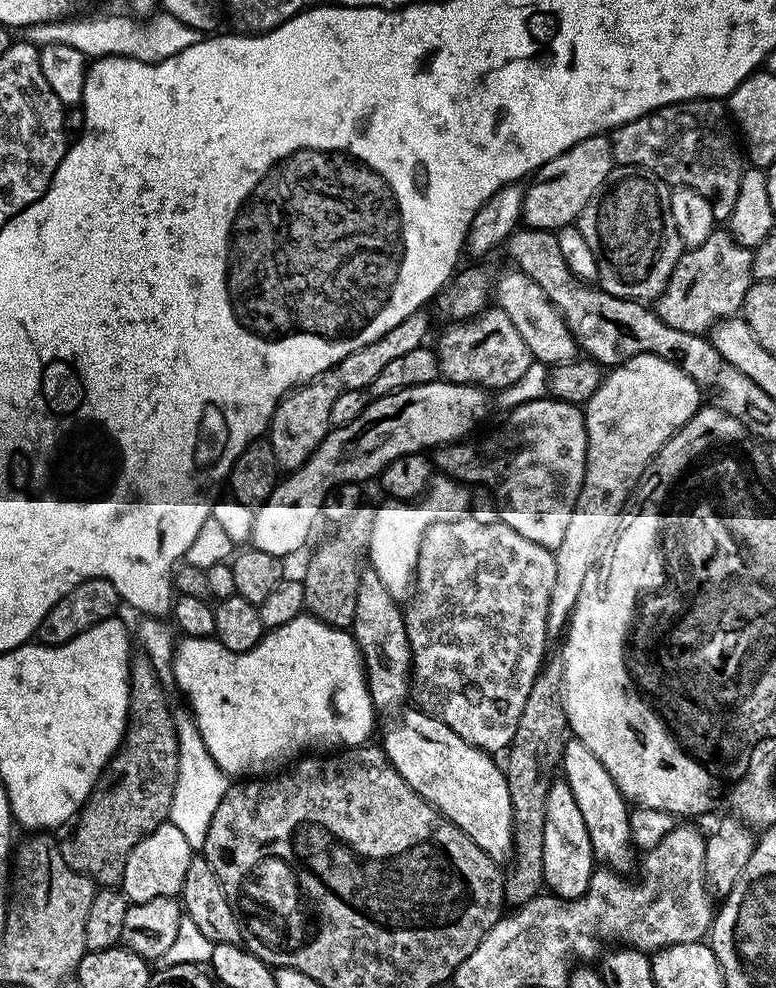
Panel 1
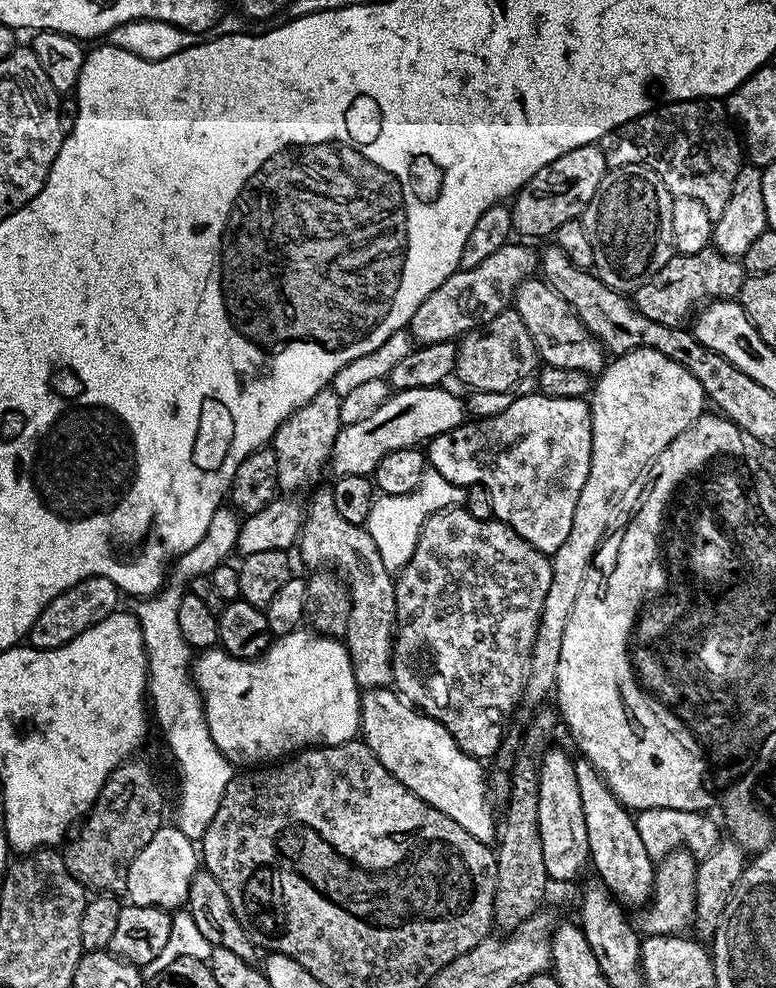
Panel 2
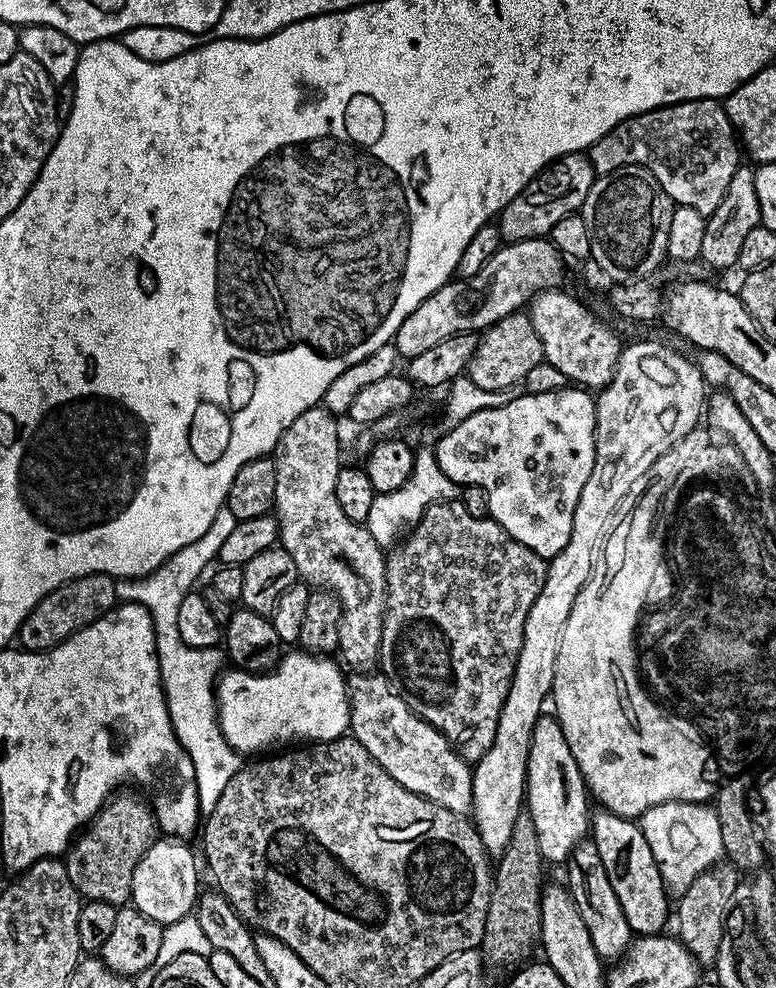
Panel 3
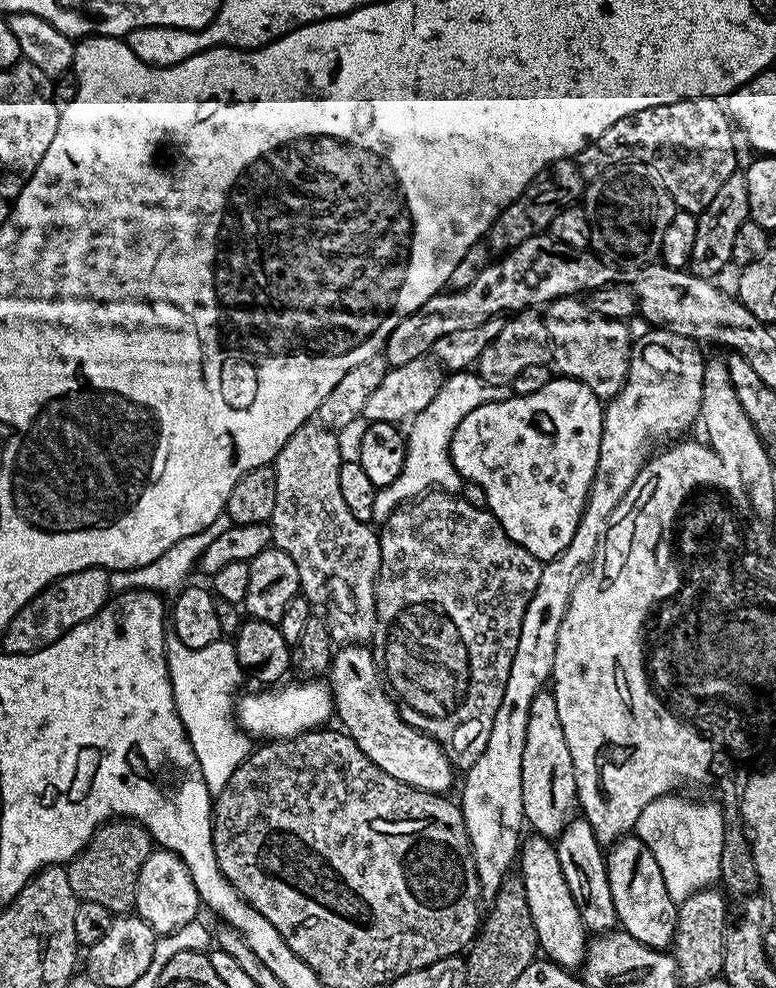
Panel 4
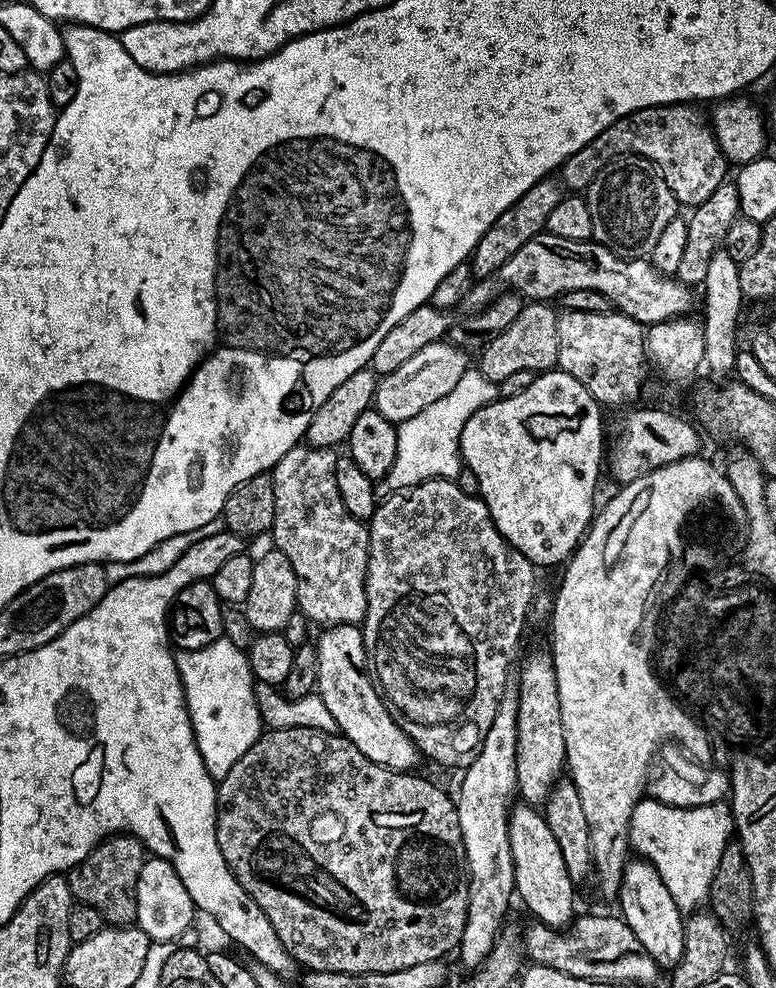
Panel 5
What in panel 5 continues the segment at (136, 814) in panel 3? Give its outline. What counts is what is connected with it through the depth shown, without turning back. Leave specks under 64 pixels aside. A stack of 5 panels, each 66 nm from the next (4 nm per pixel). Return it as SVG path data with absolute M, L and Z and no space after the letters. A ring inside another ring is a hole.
M117 834L109 836L88 857L68 869L68 885L73 897L86 906L94 906L102 914L105 925L132 926L136 921L135 890L138 887L138 876L146 859L144 843L137 836Z

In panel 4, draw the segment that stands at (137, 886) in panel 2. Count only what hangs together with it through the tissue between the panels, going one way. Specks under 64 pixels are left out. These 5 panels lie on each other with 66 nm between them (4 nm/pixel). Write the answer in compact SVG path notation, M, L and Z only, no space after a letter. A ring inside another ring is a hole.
M154 850L143 863L138 876L138 890L135 891L135 911L159 935L173 932L184 924L197 919L201 909L200 895L190 878L186 864L173 852Z

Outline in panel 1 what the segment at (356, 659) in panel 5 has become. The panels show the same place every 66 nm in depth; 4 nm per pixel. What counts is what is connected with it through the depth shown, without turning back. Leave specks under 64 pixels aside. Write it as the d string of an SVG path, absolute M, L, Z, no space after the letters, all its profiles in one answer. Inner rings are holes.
M423 710L408 712L404 720L396 720L384 732L382 747L388 756L388 762L414 791L426 801L431 802L440 813L454 826L458 826L473 842L481 848L491 860L508 862L512 859L514 841L512 838L512 807L510 790L504 777L503 767L495 764L489 753L470 746L450 726L441 722L440 717Z

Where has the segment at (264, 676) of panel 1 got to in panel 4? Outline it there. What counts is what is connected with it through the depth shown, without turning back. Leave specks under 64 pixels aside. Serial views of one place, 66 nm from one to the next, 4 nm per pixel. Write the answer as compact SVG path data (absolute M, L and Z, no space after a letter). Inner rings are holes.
M308 678L305 679L303 682L300 682L304 684L288 684L288 683L289 682L284 682L281 683L279 686L268 686L265 687L263 690L256 690L260 692L252 692L249 694L249 696L241 695L239 697L238 703L236 705L236 719L239 720L240 727L243 728L244 731L248 733L249 737L257 738L256 736L264 736L260 738L263 738L265 741L289 740L289 738L292 736L297 736L298 734L302 734L303 732L310 732L319 729L321 726L327 725L324 723L326 723L328 719L330 721L333 719L334 709L332 706L332 690L327 683L321 682L319 679L316 678Z

